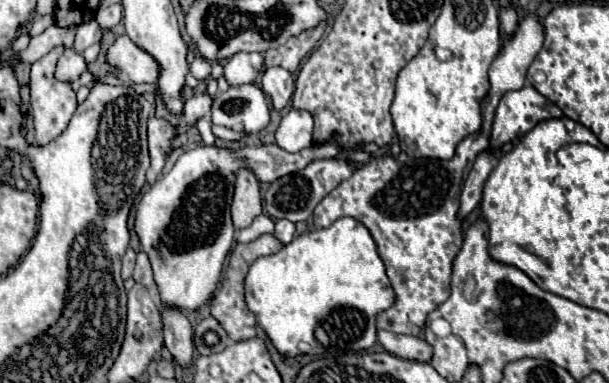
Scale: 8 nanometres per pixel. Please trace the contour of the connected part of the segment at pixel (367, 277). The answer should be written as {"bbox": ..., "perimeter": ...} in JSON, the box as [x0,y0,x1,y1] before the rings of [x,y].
{"bbox":[245,216,395,356],"perimeter":[[[343,216],[329,228],[305,232],[293,238],[277,254],[255,260],[245,278],[245,300],[273,346],[283,356],[343,356],[347,352],[361,352],[375,346],[377,316],[395,304],[395,292],[371,232],[355,218]]]}

